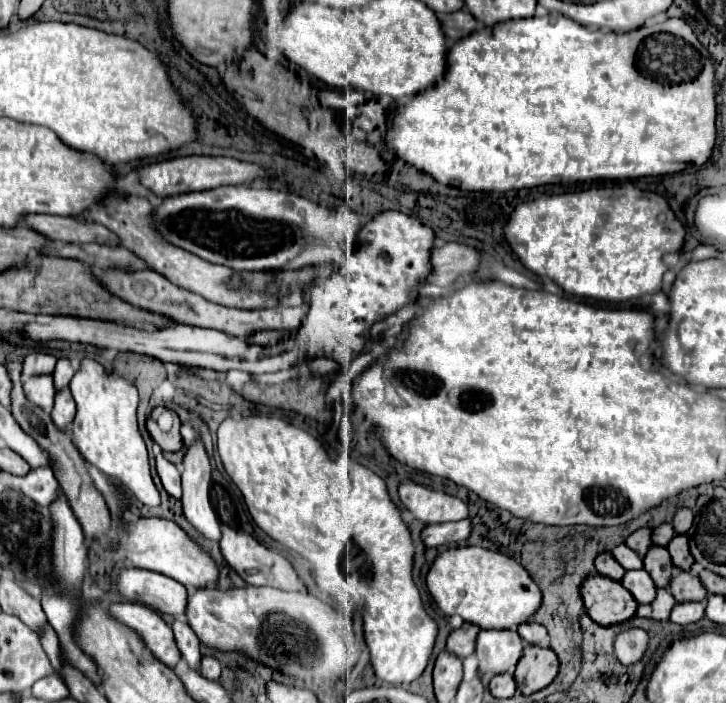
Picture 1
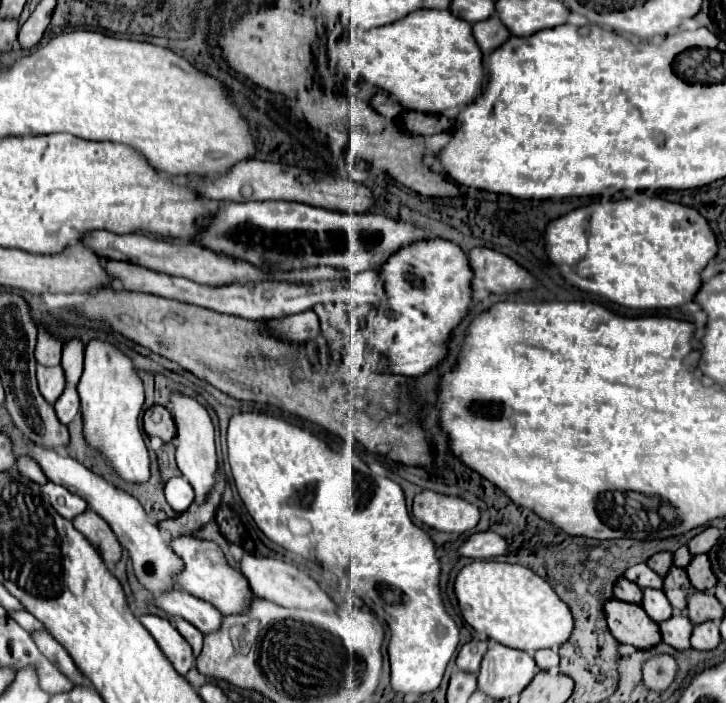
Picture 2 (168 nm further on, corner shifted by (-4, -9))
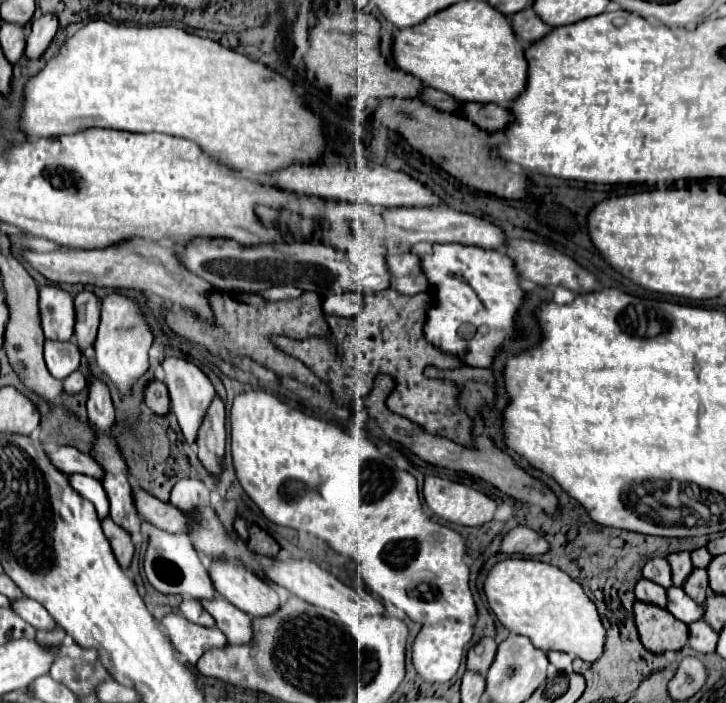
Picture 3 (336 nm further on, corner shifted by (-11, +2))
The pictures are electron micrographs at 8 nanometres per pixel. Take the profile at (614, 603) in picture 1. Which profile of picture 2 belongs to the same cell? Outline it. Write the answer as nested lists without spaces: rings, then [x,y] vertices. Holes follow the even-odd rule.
[[[611,598],[605,602],[605,616],[611,634],[619,644],[631,644],[645,650],[661,642],[657,624],[645,616],[645,610],[639,604],[627,604]]]

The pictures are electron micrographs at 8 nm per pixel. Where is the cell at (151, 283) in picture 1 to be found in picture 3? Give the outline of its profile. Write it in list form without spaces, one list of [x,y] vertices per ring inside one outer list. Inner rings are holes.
[[[354,293],[350,297],[344,295],[330,295],[324,299],[324,313],[326,315],[338,315],[338,317],[358,317],[360,309],[364,307],[364,295],[362,293]]]

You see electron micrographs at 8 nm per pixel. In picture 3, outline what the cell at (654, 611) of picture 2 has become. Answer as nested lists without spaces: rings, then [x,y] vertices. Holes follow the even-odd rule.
[[[670,587],[668,589],[668,607],[666,607],[676,619],[684,621],[684,623],[694,623],[694,621],[700,621],[704,617],[704,607],[698,605],[696,601],[692,601],[684,589],[676,589],[676,587]]]

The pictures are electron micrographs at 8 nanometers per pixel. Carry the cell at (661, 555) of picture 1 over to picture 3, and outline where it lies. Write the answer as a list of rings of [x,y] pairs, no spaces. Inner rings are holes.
[[[694,569],[692,577],[688,577],[688,581],[684,583],[684,591],[702,605],[708,597],[708,573],[706,573],[706,569]]]

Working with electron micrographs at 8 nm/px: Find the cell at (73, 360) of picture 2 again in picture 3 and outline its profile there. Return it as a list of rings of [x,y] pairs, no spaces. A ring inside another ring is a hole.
[[[80,291],[74,297],[74,309],[76,309],[76,343],[86,353],[90,351],[96,329],[100,323],[100,301],[92,291]]]

